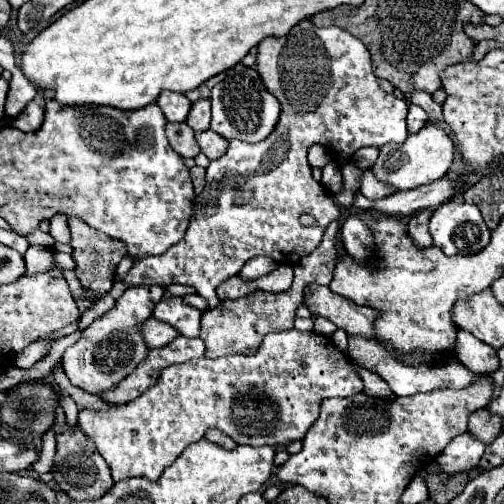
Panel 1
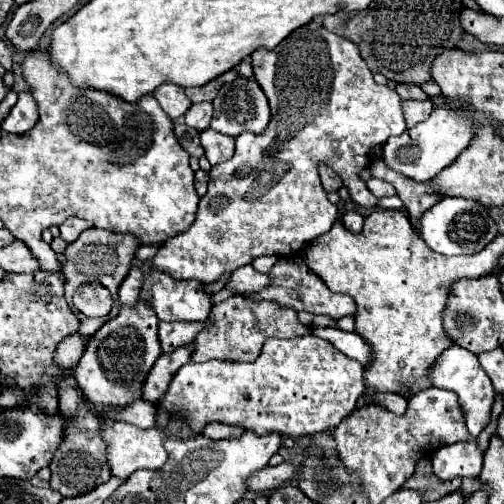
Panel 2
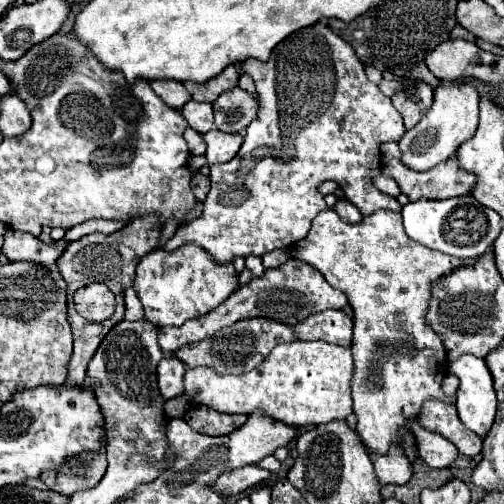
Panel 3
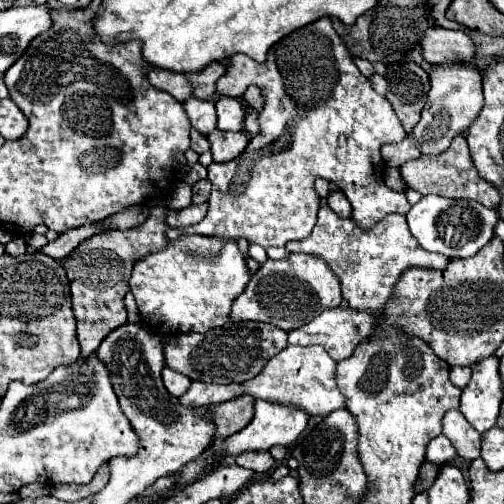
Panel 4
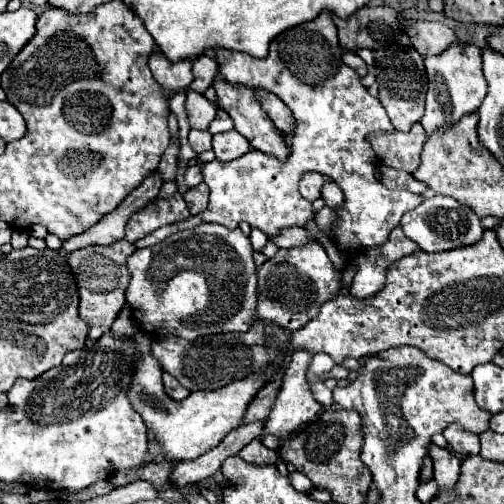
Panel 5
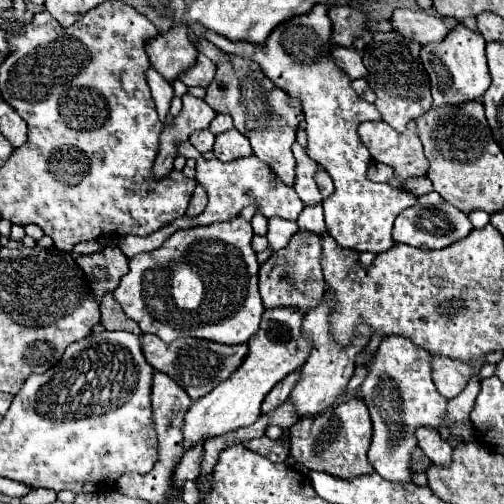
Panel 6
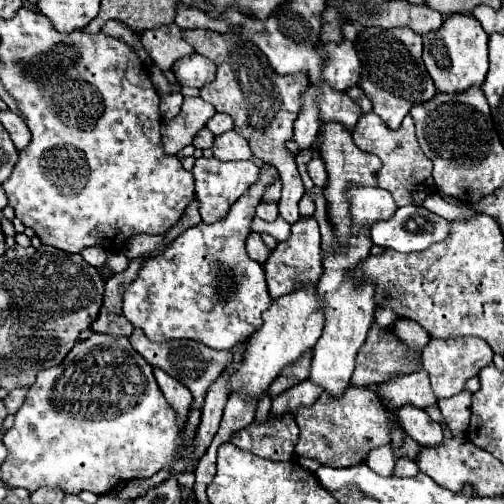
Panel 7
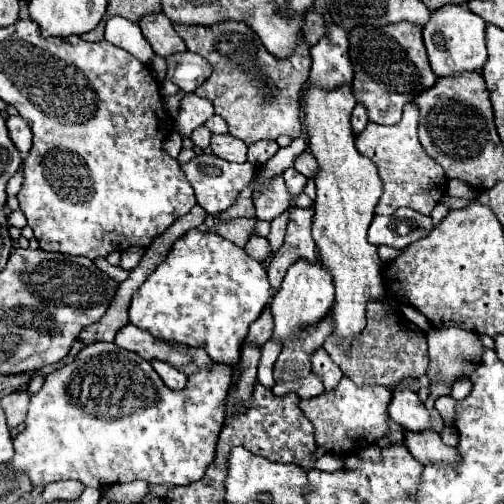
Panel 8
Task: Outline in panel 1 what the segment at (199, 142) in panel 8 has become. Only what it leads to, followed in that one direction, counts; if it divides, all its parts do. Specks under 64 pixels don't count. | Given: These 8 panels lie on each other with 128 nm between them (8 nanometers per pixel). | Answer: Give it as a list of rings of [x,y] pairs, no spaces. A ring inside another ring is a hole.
[[[166,124],[166,138],[172,150],[184,158],[194,158],[200,152],[194,140],[194,130],[188,124]]]

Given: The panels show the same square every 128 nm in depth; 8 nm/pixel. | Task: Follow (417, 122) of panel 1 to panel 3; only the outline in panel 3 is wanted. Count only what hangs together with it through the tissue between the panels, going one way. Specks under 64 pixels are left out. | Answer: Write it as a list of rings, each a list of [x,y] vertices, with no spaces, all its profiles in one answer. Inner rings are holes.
[[[404,80],[404,88],[404,92],[392,96],[392,102],[396,110],[402,114],[406,130],[410,130],[430,110],[434,90],[428,84],[420,84],[414,80]]]

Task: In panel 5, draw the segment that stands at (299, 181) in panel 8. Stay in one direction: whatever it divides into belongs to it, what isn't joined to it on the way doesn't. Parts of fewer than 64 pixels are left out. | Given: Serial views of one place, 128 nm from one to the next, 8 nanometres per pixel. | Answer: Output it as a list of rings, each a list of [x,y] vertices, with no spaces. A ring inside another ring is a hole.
[[[218,74],[216,80],[214,80],[214,90],[216,90],[216,106],[218,108],[224,108],[232,120],[234,120],[234,126],[236,130],[250,142],[252,148],[264,152],[264,154],[270,154],[270,156],[276,156],[276,158],[286,158],[288,156],[288,144],[284,142],[284,134],[272,124],[272,120],[262,112],[260,108],[260,102],[256,100],[254,96],[254,88],[240,88],[240,86],[232,86],[232,84],[226,84],[226,80],[222,80],[222,76]]]

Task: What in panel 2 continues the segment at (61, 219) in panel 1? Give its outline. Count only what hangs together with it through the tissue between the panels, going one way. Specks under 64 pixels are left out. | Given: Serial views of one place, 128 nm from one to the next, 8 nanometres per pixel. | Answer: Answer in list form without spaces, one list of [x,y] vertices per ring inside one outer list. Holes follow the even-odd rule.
[[[68,218],[60,224],[60,238],[62,240],[76,240],[80,232],[84,232],[86,228],[90,228],[88,222],[80,220],[80,218]]]

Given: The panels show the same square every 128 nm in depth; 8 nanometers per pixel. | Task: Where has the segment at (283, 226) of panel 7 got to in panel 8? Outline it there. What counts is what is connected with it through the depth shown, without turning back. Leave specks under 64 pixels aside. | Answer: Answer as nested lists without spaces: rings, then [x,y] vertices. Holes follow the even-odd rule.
[[[234,218],[230,222],[224,222],[220,226],[214,226],[212,232],[222,232],[224,238],[232,240],[236,246],[244,248],[246,246],[246,240],[254,234],[254,226],[256,226],[256,218]]]

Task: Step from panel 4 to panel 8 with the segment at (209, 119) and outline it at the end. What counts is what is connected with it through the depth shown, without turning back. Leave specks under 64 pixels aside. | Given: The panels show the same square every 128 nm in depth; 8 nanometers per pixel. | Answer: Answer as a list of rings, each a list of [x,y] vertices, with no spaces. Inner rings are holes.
[[[188,94],[182,102],[180,102],[180,114],[176,118],[176,126],[178,126],[178,134],[182,138],[190,138],[192,130],[206,124],[206,120],[214,114],[214,106],[210,100],[200,98],[196,94]]]

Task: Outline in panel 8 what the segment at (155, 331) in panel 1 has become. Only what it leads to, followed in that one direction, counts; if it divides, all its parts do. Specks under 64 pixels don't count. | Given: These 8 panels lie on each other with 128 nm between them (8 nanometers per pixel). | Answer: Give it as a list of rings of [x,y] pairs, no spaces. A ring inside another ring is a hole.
[[[298,206],[292,208],[284,244],[274,252],[274,258],[266,268],[268,280],[274,290],[280,288],[288,266],[298,262],[300,258],[308,260],[310,264],[314,264],[318,260],[316,244],[312,240],[312,218],[314,218],[312,208],[298,208]]]

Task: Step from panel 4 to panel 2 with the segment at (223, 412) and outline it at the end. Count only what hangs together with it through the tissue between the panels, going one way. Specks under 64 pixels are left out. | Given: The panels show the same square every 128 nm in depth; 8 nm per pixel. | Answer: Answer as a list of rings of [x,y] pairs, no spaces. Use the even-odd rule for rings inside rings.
[[[212,422],[212,424],[208,424],[204,428],[202,434],[208,436],[208,438],[212,438],[212,440],[232,440],[232,438],[240,438],[240,434],[244,434],[244,430],[240,430],[240,426]]]

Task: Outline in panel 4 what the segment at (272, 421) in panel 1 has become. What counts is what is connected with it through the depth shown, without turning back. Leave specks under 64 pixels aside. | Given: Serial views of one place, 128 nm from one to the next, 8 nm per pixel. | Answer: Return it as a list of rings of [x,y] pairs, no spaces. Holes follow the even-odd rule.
[[[288,346],[284,350],[284,356],[282,352],[272,356],[272,360],[268,360],[258,376],[238,384],[242,388],[240,396],[252,396],[254,400],[294,406],[298,410],[304,410],[308,416],[328,416],[334,410],[346,408],[346,396],[336,384],[336,364],[338,362],[330,358],[330,354],[322,346]],[[290,378],[292,382],[304,384],[290,384]]]

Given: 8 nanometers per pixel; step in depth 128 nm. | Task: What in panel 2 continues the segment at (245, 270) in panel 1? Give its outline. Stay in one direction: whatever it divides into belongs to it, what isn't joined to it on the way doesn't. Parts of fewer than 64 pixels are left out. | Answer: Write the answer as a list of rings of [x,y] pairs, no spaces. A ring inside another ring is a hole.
[[[260,256],[260,258],[256,258],[254,262],[252,262],[252,266],[258,270],[258,272],[264,272],[264,274],[268,274],[270,272],[270,268],[276,264],[276,256]]]

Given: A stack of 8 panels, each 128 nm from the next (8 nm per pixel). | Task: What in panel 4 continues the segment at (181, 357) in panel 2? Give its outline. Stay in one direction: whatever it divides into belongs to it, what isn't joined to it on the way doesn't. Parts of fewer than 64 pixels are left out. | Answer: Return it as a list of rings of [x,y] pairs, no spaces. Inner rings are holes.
[[[168,366],[162,370],[162,380],[164,380],[166,390],[172,396],[176,396],[176,398],[180,398],[188,390],[188,386],[190,386],[190,378],[188,376],[184,376],[184,374],[168,368]]]

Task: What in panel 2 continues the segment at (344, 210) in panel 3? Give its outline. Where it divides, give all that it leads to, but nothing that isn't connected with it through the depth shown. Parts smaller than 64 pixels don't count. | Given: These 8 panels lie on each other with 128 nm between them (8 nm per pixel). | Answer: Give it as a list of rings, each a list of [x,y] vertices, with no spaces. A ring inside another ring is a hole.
[[[356,210],[352,212],[344,212],[346,216],[342,216],[342,224],[352,232],[352,234],[360,234],[362,232],[362,224],[364,220],[360,220],[360,214]]]

